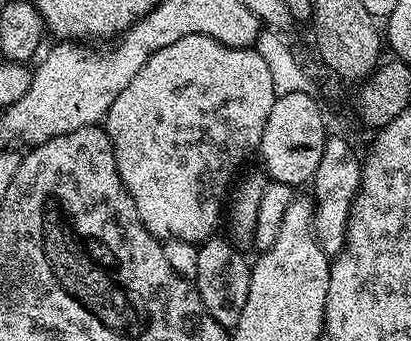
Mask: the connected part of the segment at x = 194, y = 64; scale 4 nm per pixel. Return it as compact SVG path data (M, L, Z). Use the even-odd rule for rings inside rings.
M189 34L184 36L184 40L176 40L176 44L168 44L168 48L160 48L160 52L151 56L140 68L140 72L136 72L136 76L132 76L132 84L128 84L128 88L124 88L124 92L120 92L120 96L116 96L116 100L112 100L104 119L104 129L106 135L112 140L114 159L116 168L120 172L120 180L124 180L124 188L128 188L128 192L136 204L136 212L140 212L140 220L144 224L144 228L148 228L150 234L159 240L178 239L201 244L217 231L214 230L217 226L219 229L224 218L224 203L228 198L228 187L235 175L239 173L239 171L237 172L238 165L250 153L253 155L257 151L263 135L264 124L271 115L275 97L268 64L264 64L264 56L260 56L257 49L220 44L220 40L212 40L203 34Z

